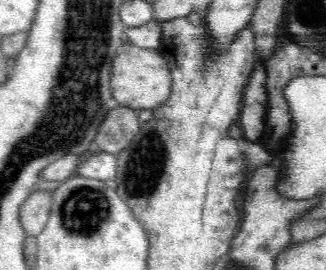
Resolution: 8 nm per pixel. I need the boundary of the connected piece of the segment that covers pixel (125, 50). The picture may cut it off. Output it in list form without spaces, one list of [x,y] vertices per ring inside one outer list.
[[[125,42],[112,60],[110,75],[112,98],[120,106],[131,109],[152,109],[169,99],[172,91],[170,63],[157,50],[143,49]]]

